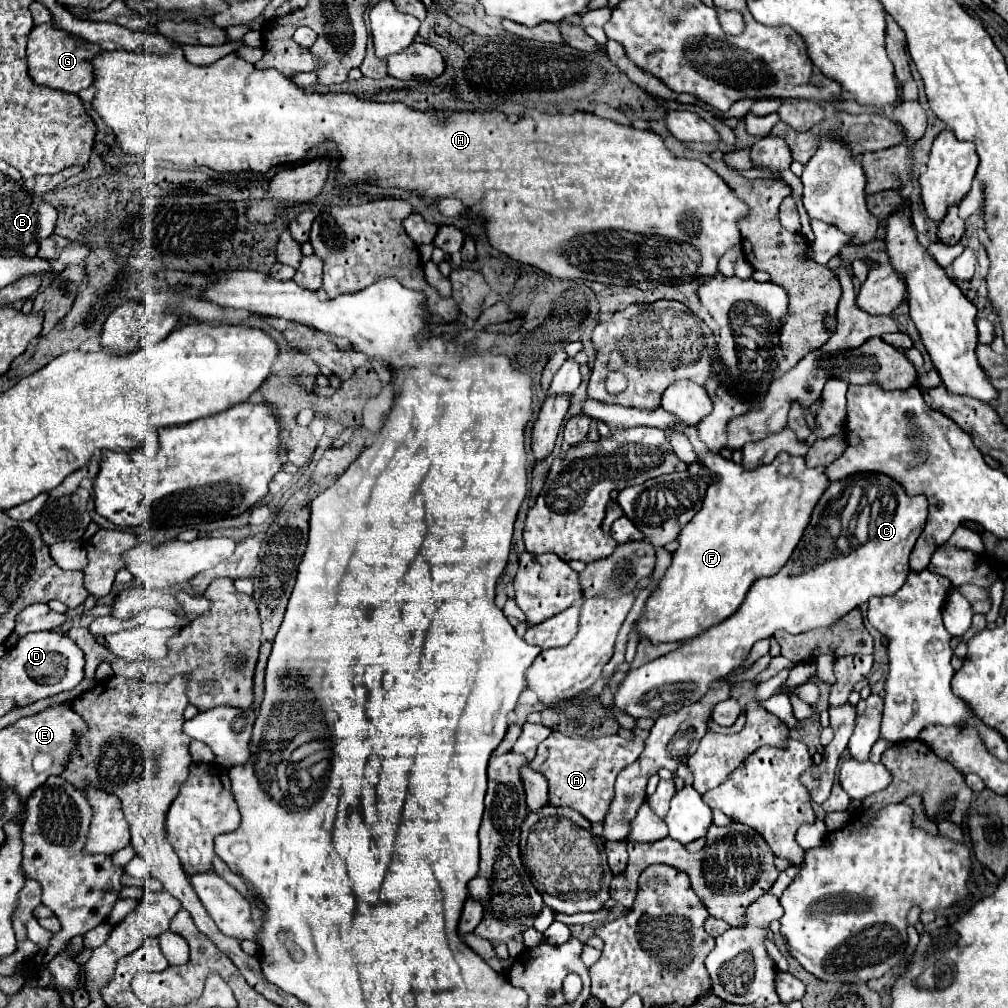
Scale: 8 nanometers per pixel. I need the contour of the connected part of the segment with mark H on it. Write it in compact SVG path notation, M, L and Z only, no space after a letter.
M176 49L170 55L152 55L152 53L130 53L130 51L104 51L94 61L96 69L96 81L98 93L92 101L94 109L102 115L108 127L118 137L120 147L126 153L136 153L144 159L158 159L158 161L170 161L180 167L210 167L218 173L232 173L232 171L258 171L266 173L274 165L288 165L298 163L306 157L308 149L324 139L336 141L338 153L340 153L340 183L358 183L358 181L372 181L382 187L402 187L410 191L418 191L420 195L428 197L458 197L462 199L464 207L480 215L486 221L488 227L488 239L490 245L498 251L506 253L508 257L526 263L536 265L544 273L558 277L558 279L588 279L598 281L606 285L632 285L638 289L652 289L658 285L678 285L688 283L696 277L714 277L718 275L718 259L732 247L740 245L740 229L738 223L748 215L748 205L724 185L724 179L714 173L708 165L704 165L698 159L680 159L670 149L666 149L666 143L660 135L652 131L642 131L634 127L620 125L616 121L592 115L592 113L572 113L572 115L546 115L540 111L528 111L520 121L510 123L506 115L492 111L492 113L452 113L446 121L438 121L432 117L432 111L414 111L402 103L374 103L374 101L362 101L356 95L350 93L306 93L300 87L296 87L288 77L278 73L276 69L260 71L252 67L250 63L238 59L236 55L226 55L214 65L192 65L184 59L182 51Z

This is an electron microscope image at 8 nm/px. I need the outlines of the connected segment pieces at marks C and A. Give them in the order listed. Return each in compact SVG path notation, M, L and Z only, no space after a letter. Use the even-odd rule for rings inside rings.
M856 473L836 483L830 483L824 497L818 501L812 513L812 521L806 527L806 533L798 543L796 551L792 553L790 561L776 575L756 579L744 603L732 617L728 617L720 625L710 627L706 633L694 637L676 651L666 653L638 669L632 669L618 687L614 695L614 705L636 719L638 717L656 719L664 713L678 711L680 707L698 701L712 681L740 667L740 663L748 657L752 645L758 639L772 637L778 629L784 629L788 633L804 633L816 627L828 627L836 623L844 613L866 603L870 597L896 593L910 573L908 557L914 549L916 539L924 529L928 507L930 505L926 495L918 493L916 497L908 497L906 489L896 479L882 473ZM830 507L840 507L840 521L844 519L840 531L836 531L836 525L830 525L830 511L834 511Z
M552 731L550 737L538 747L534 761L530 767L542 773L548 779L550 787L550 803L554 807L570 807L586 817L590 823L604 823L608 815L612 797L614 797L614 781L616 775L640 757L644 751L644 739L634 735L634 739L622 739L620 735L606 737L568 737L560 731Z

